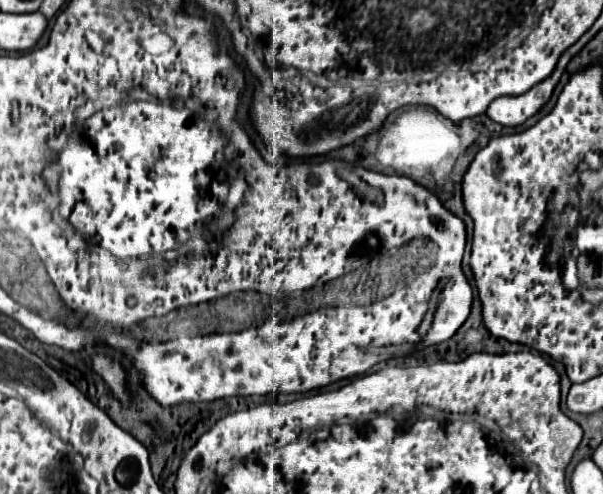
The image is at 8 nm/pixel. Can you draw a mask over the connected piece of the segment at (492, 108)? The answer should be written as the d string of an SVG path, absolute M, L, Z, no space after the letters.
M561 61L557 65L557 69L553 71L551 79L545 79L543 83L535 85L525 95L495 99L487 109L487 117L499 125L505 125L505 127L517 127L517 125L525 123L529 117L533 117L551 99L553 89L559 83L563 71L565 71L565 63Z

